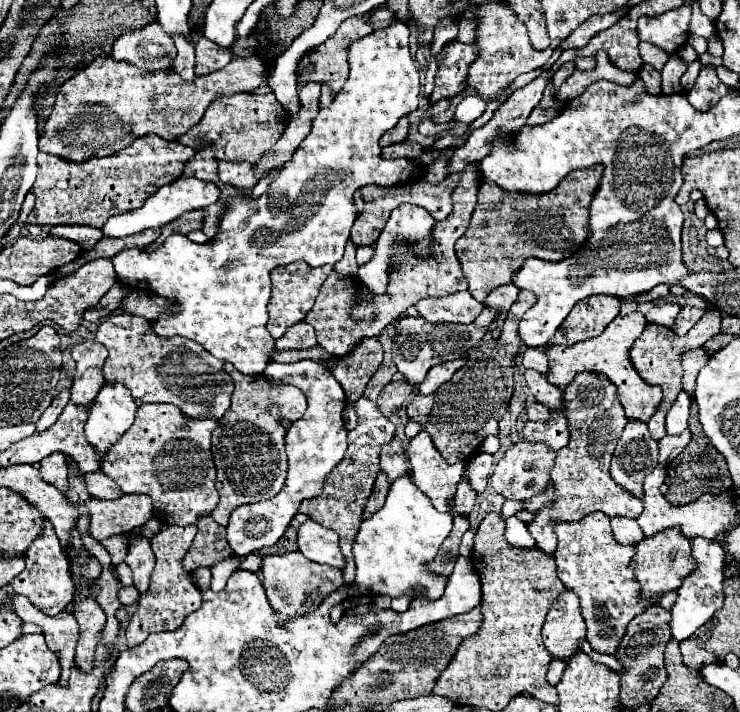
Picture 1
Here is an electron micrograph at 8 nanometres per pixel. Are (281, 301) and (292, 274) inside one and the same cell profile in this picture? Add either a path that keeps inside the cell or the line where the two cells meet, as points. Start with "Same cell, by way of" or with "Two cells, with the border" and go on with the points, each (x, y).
Same cell, by way of (290, 286)

